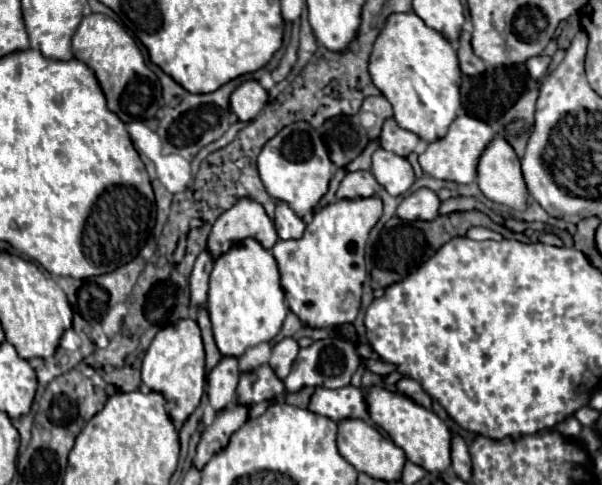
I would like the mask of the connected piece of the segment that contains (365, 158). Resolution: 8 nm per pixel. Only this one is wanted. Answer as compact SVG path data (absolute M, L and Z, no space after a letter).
M373 139L365 149L363 149L363 153L353 161L353 163L349 163L345 169L347 171L357 171L357 169L369 169L371 167L371 155L373 155L373 151L379 147L379 139Z

